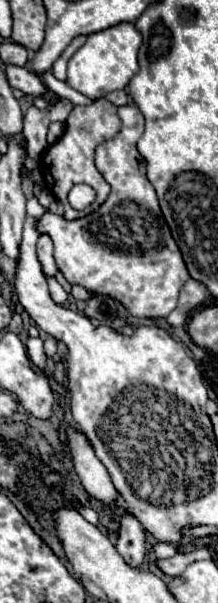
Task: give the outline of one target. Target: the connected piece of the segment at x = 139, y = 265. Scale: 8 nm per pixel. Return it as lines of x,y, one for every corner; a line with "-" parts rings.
135,105
117,111
123,121
121,131
95,149
95,167
111,185
107,201
93,215
77,221
65,221
45,211
35,229
39,235
51,237
57,267
71,285
117,299
137,319
167,317
177,307
179,291
189,273
161,215
155,189
145,177
145,159
135,147
143,135
145,119

